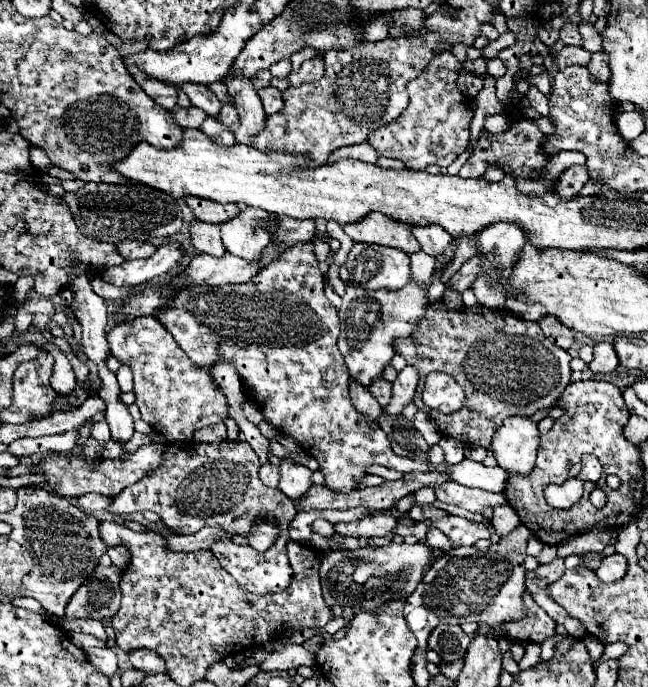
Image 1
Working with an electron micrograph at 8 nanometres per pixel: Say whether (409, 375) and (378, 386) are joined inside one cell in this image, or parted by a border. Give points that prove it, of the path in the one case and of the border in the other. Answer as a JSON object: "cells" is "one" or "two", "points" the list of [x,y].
{"cells":"two","points":[[383,408],[385,408],[385,406],[387,406],[387,404],[389,404],[389,402],[391,401],[392,384]]}

